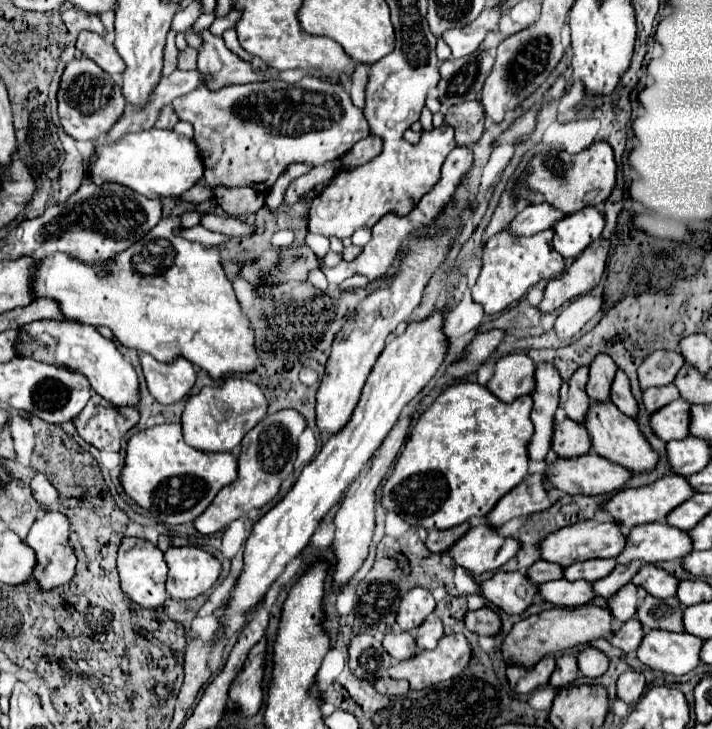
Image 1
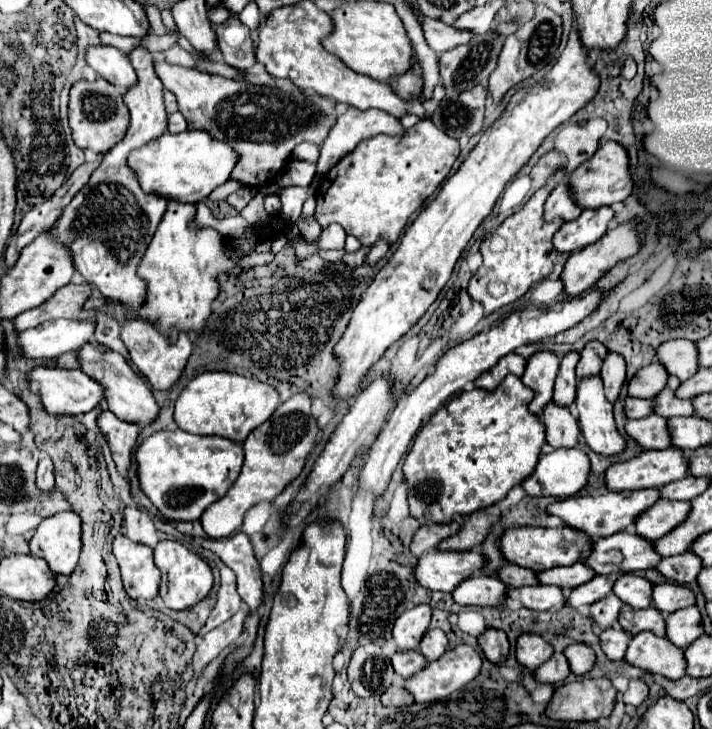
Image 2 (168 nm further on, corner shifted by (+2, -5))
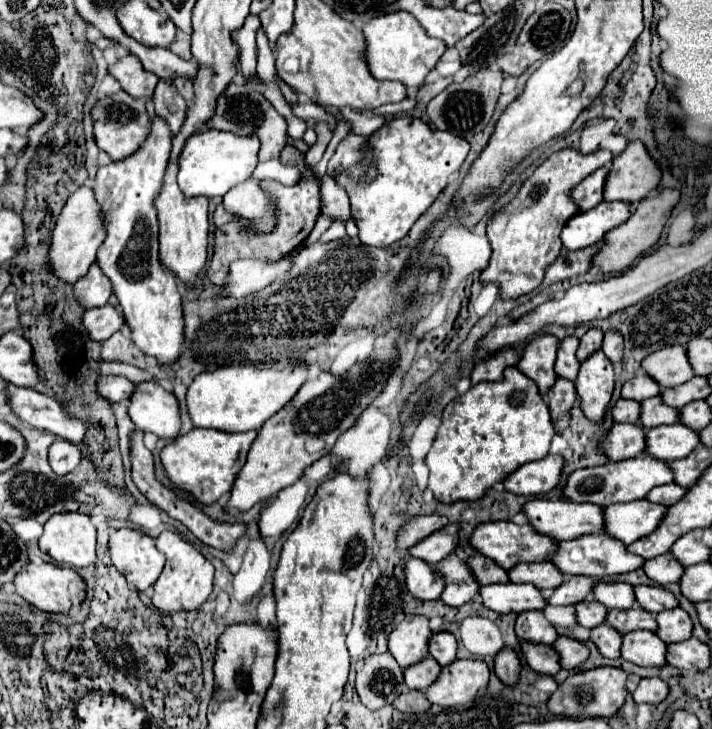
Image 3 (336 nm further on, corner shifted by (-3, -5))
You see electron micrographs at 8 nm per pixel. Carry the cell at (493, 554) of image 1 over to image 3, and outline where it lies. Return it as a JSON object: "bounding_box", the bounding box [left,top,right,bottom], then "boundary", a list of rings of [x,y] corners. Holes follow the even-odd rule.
{"bounding_box":[404,559,442,601],"boundary":[[[418,559],[406,561],[404,575],[406,575],[406,587],[414,599],[430,601],[438,599],[438,593],[442,593],[442,577],[438,577],[432,571],[432,565],[426,565],[424,561]]]}

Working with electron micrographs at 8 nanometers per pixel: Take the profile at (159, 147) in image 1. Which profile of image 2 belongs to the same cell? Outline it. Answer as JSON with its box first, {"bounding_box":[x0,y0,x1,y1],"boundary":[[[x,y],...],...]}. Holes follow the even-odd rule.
{"bounding_box":[127,131,237,203],"boundary":[[[185,131],[185,133],[163,133],[157,141],[149,141],[147,145],[135,149],[127,165],[133,169],[141,189],[145,193],[155,193],[165,199],[173,199],[179,203],[199,203],[207,199],[207,195],[223,185],[237,163],[237,155],[223,141],[213,141],[205,131]]]}

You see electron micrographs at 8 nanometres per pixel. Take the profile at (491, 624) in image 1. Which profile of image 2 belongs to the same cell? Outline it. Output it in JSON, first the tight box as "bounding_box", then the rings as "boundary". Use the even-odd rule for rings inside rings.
{"bounding_box":[477,627,509,663],"boundary":[[[487,627],[483,635],[479,635],[477,639],[479,647],[483,649],[485,657],[493,663],[503,663],[507,653],[509,653],[509,641],[507,641],[507,635],[501,631],[501,629],[493,629],[493,627]]]}

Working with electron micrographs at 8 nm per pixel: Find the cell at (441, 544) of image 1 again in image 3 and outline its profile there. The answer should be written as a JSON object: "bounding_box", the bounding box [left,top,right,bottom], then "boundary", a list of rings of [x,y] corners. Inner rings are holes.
{"bounding_box":[396,515,448,549],"boundary":[[[420,515],[420,517],[412,517],[406,525],[400,527],[400,531],[396,535],[396,545],[400,549],[410,549],[410,545],[416,545],[426,535],[438,531],[446,523],[448,523],[448,519],[442,517],[442,515]]]}

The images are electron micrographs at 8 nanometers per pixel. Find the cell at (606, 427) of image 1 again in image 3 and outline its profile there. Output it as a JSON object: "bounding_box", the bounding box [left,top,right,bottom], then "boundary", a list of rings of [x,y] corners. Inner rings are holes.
{"bounding_box":[576,349,614,421],"boundary":[[[598,349],[580,365],[580,373],[576,377],[576,389],[580,379],[580,397],[582,411],[588,419],[600,421],[610,403],[614,389],[614,365],[612,361]]]}

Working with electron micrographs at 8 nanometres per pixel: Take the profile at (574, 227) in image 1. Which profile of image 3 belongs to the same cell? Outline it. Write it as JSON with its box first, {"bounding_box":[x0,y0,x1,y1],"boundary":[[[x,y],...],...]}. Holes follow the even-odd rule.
{"bounding_box":[560,201,632,249],"boundary":[[[602,201],[590,211],[576,213],[562,229],[560,239],[566,249],[584,249],[604,241],[604,235],[622,225],[632,215],[630,203]]]}

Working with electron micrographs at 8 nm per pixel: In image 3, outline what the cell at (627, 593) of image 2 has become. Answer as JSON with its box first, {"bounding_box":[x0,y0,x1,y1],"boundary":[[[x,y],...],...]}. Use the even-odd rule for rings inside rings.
{"bounding_box":[592,581,634,609],"boundary":[[[598,581],[592,589],[594,599],[608,609],[630,609],[634,605],[634,591],[628,583],[606,583]]]}

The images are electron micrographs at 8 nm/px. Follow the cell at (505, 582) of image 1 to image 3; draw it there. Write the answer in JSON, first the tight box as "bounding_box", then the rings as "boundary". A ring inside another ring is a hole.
{"bounding_box":[434,553,480,607],"boundary":[[[450,553],[442,561],[438,561],[434,565],[434,571],[444,579],[444,591],[440,595],[440,601],[444,601],[446,605],[458,607],[478,595],[480,585],[470,577],[470,569],[466,569],[466,563],[456,557],[456,553]]]}

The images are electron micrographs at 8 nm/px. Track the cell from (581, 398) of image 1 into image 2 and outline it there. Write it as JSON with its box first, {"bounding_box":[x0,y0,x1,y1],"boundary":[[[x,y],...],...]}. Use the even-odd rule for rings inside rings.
{"bounding_box":[553,353,579,407],"boundary":[[[569,353],[561,359],[561,367],[559,367],[559,375],[555,381],[555,395],[553,395],[553,403],[559,407],[571,407],[577,395],[577,379],[575,379],[575,367],[579,363],[579,355],[577,353]]]}

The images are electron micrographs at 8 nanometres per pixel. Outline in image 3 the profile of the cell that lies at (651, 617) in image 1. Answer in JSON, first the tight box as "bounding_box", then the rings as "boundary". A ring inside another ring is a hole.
{"bounding_box":[606,607,654,635],"boundary":[[[630,607],[630,609],[608,609],[606,615],[606,623],[612,625],[618,633],[626,635],[634,629],[648,629],[654,631],[654,617],[638,607]]]}

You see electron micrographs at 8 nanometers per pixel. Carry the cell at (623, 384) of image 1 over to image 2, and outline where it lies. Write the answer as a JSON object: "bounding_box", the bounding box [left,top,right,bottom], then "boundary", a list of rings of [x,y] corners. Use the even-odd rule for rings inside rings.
{"bounding_box":[601,353,625,403],"boundary":[[[609,353],[605,359],[605,365],[601,369],[601,379],[603,379],[603,389],[605,397],[609,403],[615,403],[619,397],[619,391],[625,381],[625,359],[617,353]]]}

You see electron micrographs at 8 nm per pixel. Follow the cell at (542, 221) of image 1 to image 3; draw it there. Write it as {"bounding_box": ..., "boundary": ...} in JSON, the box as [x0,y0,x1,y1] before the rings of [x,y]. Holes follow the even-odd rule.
{"bounding_box":[572,167,610,211],"boundary":[[[602,167],[598,171],[594,171],[590,177],[586,177],[580,185],[576,185],[572,197],[574,197],[576,205],[580,207],[580,211],[592,209],[594,205],[598,205],[604,199],[602,191],[604,191],[604,181],[606,181],[608,171],[610,171],[608,167]]]}

